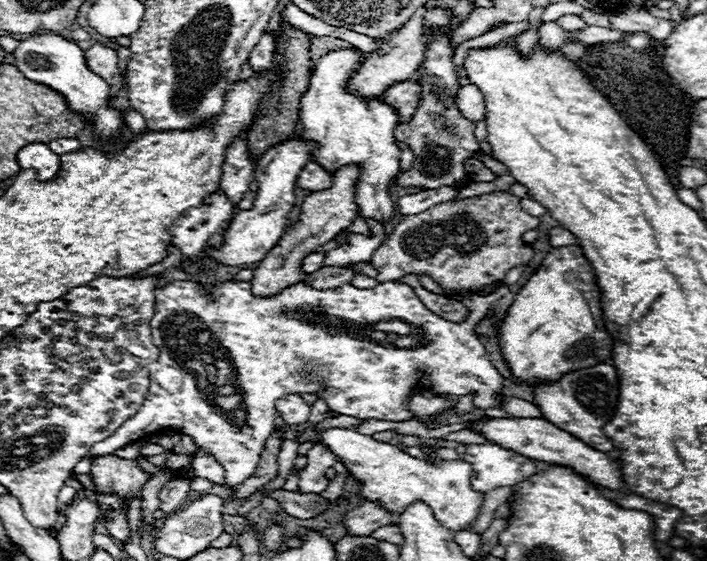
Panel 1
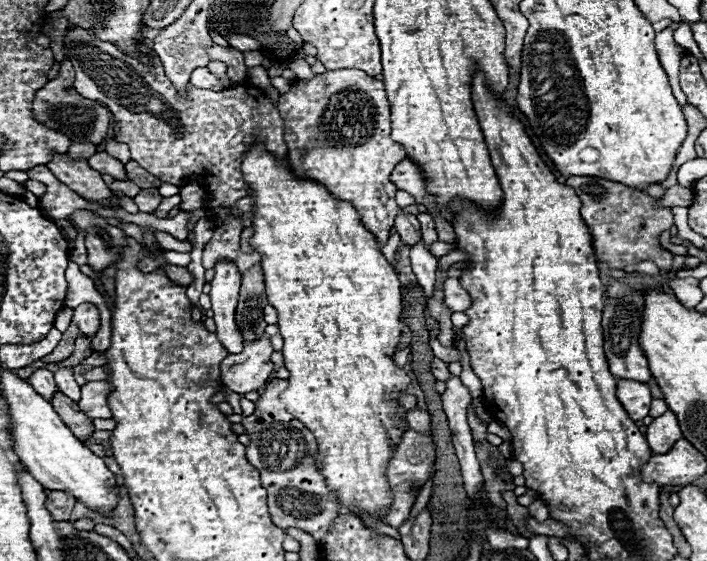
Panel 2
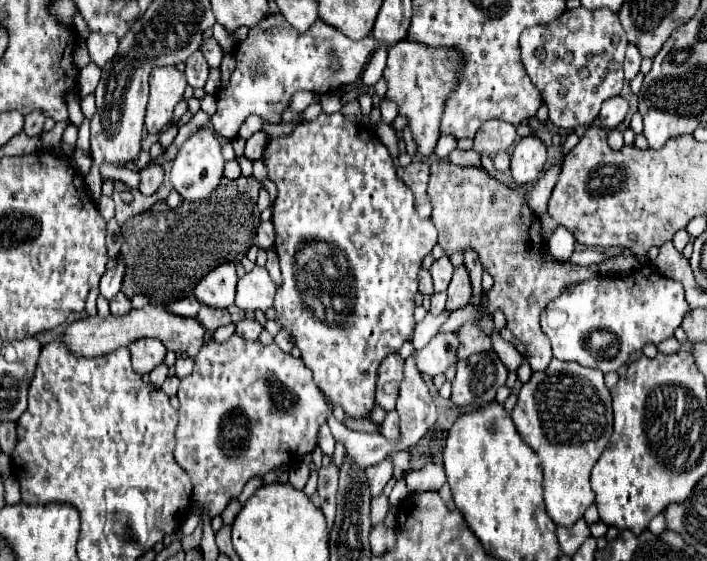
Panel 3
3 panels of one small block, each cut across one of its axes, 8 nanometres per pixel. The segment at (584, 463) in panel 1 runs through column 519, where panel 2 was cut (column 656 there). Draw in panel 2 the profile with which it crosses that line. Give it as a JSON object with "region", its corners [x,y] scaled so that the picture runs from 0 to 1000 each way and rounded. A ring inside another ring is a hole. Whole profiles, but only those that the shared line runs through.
{"region":[[[942,734],[931,745],[922,749],[922,756],[914,766],[914,784],[922,799],[922,806],[945,806],[959,784],[965,781],[959,749],[953,742],[953,734]]]}

